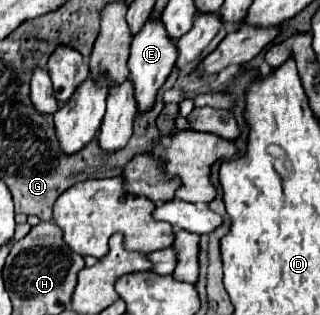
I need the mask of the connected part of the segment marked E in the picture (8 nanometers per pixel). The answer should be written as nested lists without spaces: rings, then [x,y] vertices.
[[[147,21],[145,29],[133,37],[131,43],[131,57],[129,57],[129,81],[133,83],[133,91],[135,91],[135,103],[137,103],[137,113],[147,113],[155,99],[157,99],[157,91],[161,89],[161,85],[167,81],[169,73],[173,71],[175,65],[175,55],[177,55],[177,47],[171,39],[167,39],[165,27],[161,21]]]

